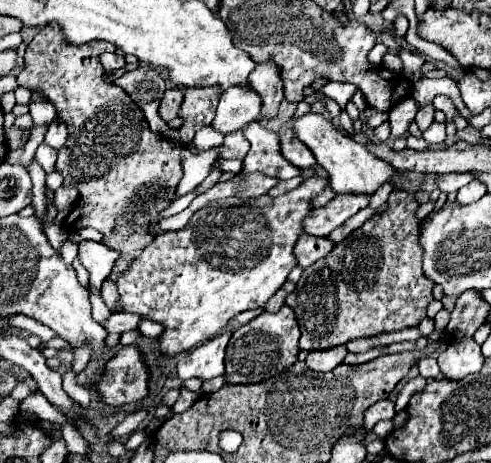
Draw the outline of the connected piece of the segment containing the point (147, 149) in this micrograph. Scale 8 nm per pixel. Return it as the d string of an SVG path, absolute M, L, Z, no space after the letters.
M49 23L29 43L25 51L25 67L19 73L17 81L21 87L27 87L31 91L41 89L45 97L55 105L59 119L67 123L69 127L69 139L59 149L57 171L63 175L67 187L77 187L79 203L73 207L63 227L69 233L77 233L79 229L93 227L105 235L105 241L103 241L105 245L121 251L121 257L113 267L111 279L105 281L101 287L101 295L107 307L111 311L119 311L117 309L117 289L113 285L113 277L117 277L117 273L125 269L125 265L129 265L129 261L133 261L133 257L137 257L141 249L145 249L145 245L149 245L149 241L153 239L153 235L147 233L147 225L155 223L157 213L163 211L165 205L167 207L171 205L175 197L175 187L183 177L183 169L181 169L181 157L179 157L181 151L173 147L167 137L153 135L141 109L137 109L137 105L129 101L129 95L117 89L117 85L105 81L103 65L99 61L99 55L103 51L115 51L115 47L107 41L71 45L67 43L61 27L57 23Z

